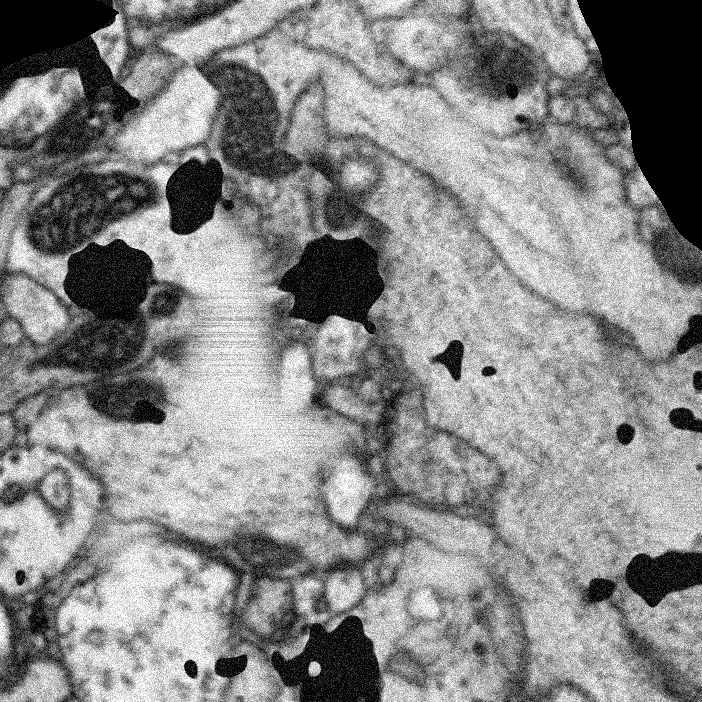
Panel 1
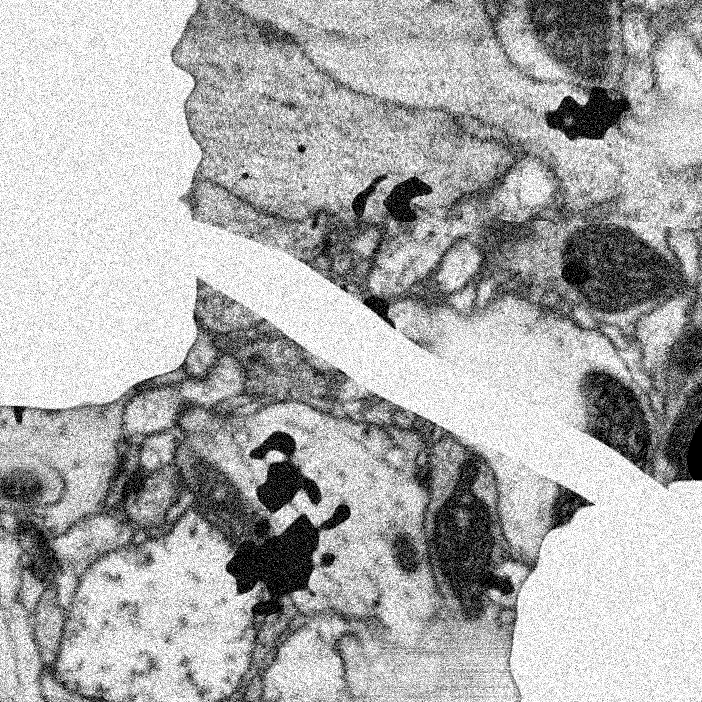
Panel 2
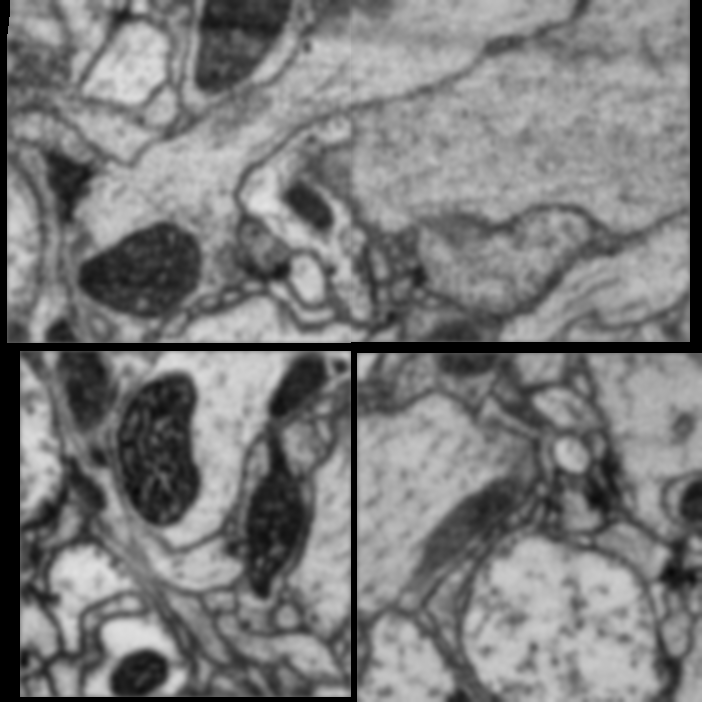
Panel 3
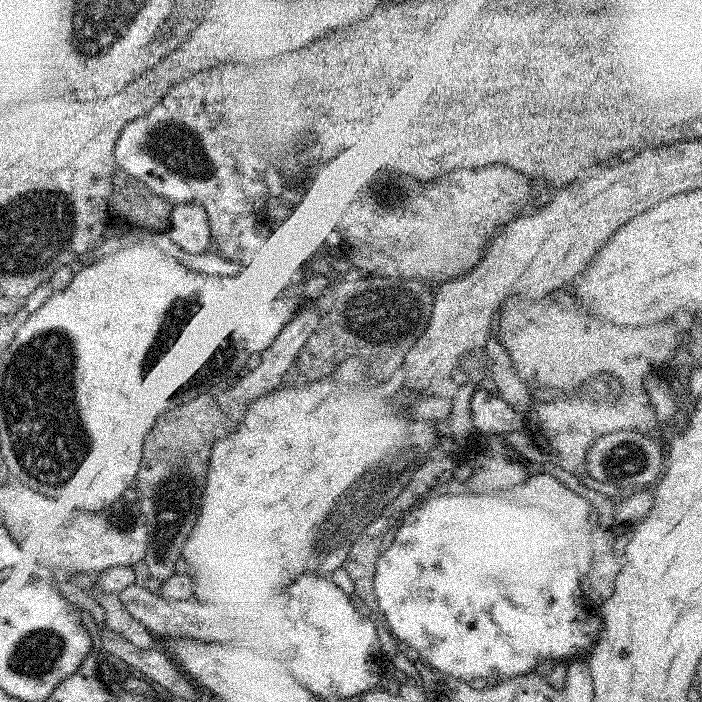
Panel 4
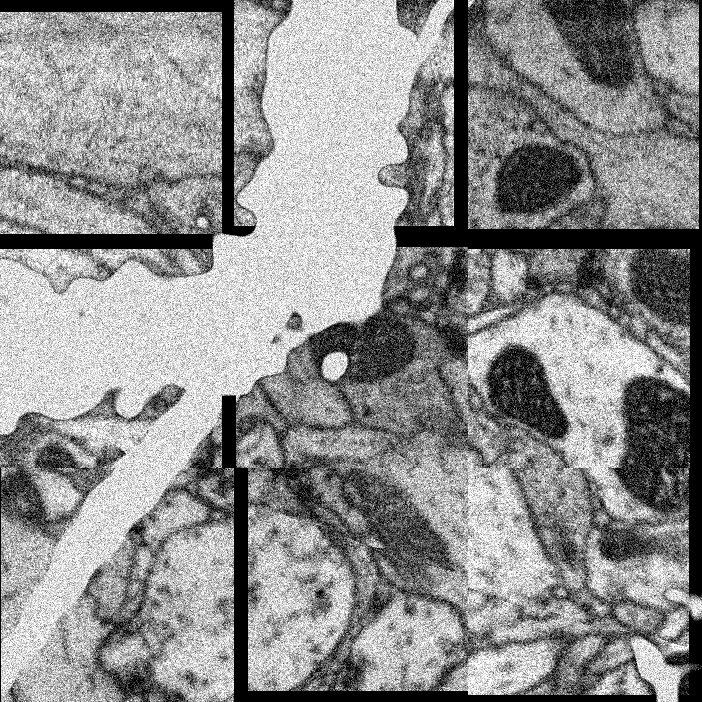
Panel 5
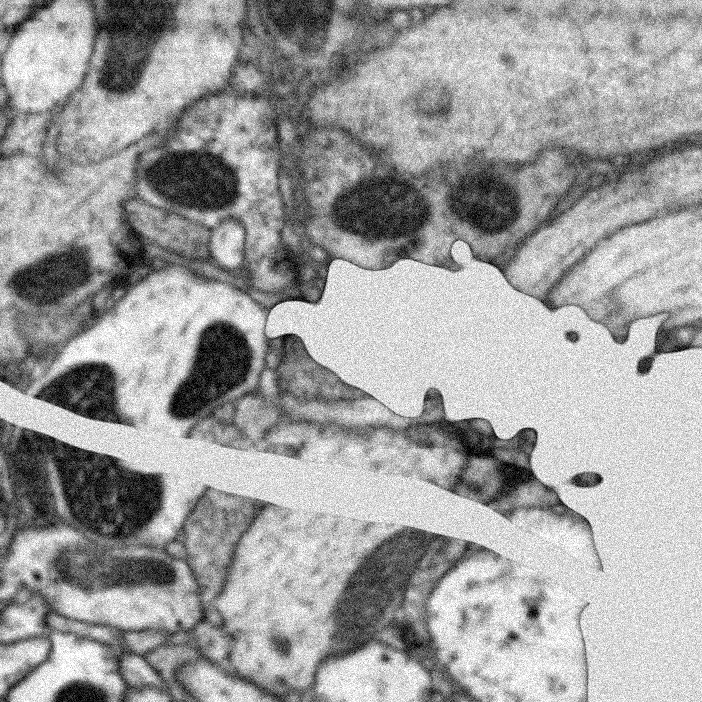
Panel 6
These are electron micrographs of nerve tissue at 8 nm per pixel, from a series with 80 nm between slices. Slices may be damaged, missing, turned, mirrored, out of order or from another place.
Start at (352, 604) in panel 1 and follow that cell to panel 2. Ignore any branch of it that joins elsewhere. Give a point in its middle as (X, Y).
(156, 410)

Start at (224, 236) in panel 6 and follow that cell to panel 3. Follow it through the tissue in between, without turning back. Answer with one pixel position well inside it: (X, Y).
(304, 274)

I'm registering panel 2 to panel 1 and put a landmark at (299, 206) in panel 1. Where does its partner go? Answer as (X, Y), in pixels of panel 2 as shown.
(529, 261)

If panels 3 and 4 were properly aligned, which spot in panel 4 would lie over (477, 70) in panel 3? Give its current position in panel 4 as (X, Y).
(377, 24)

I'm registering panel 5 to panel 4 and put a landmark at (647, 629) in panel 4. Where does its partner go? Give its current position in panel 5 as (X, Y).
(65, 650)

